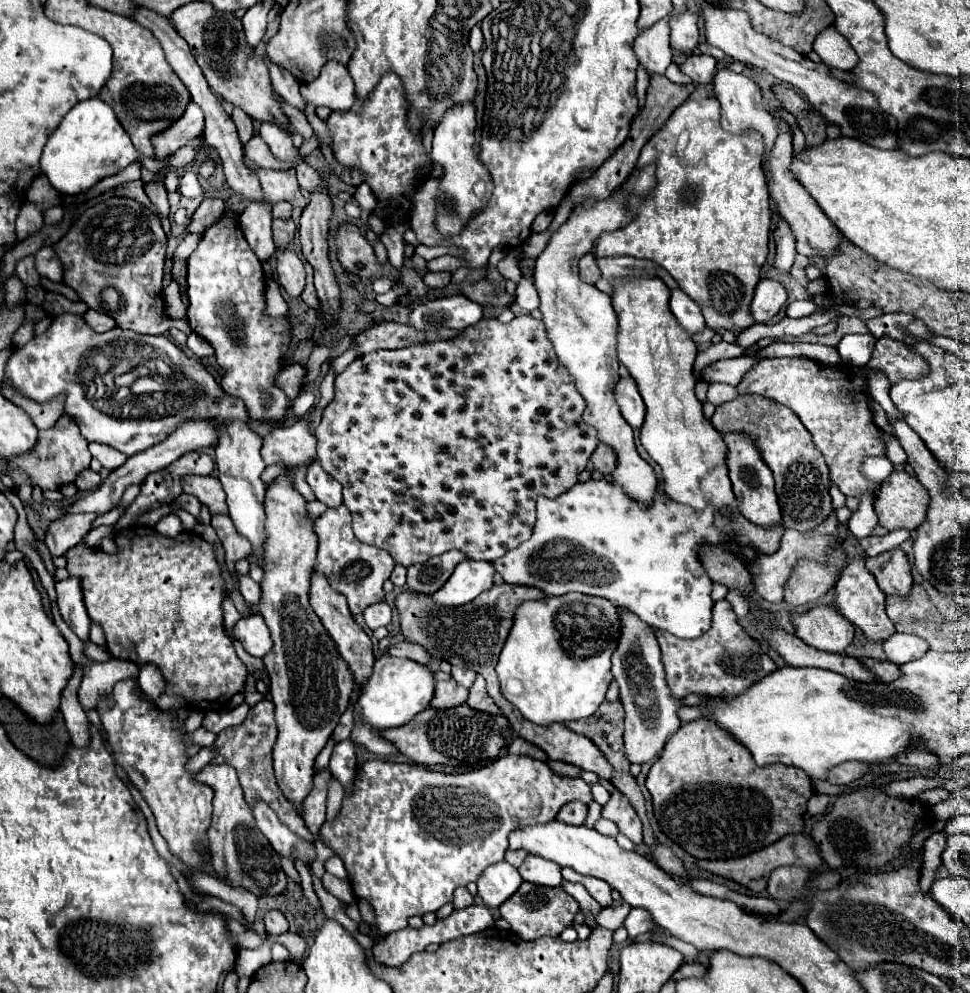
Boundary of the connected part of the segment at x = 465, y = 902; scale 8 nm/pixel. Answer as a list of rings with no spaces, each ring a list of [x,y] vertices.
[[[460,887],[460,889],[456,889],[456,893],[454,893],[454,901],[452,901],[454,909],[464,909],[464,907],[471,906],[473,902],[474,897],[468,893],[468,889],[466,889],[466,887]]]

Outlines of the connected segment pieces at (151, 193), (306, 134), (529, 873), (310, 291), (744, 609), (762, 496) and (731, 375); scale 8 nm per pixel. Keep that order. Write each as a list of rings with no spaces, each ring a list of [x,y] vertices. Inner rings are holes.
[[[144,183],[144,191],[146,191],[146,195],[150,197],[150,201],[152,201],[152,205],[162,213],[162,215],[166,215],[168,217],[168,213],[170,213],[170,205],[168,205],[168,199],[166,199],[166,187],[162,185],[162,183]]]
[[[280,97],[280,105],[282,105],[282,109],[284,109],[284,113],[288,115],[288,119],[290,119],[290,125],[292,125],[292,129],[296,131],[296,133],[300,133],[302,137],[304,137],[304,141],[308,141],[312,135],[314,135],[314,131],[312,131],[312,127],[310,127],[310,123],[306,121],[306,115],[302,113],[302,111],[298,111],[298,109],[294,109],[294,107],[290,107],[282,97]]]
[[[530,855],[522,865],[520,865],[520,875],[528,883],[544,885],[544,887],[560,887],[562,885],[562,875],[560,875],[560,865],[554,865],[554,861],[546,861],[544,857]]]
[[[304,263],[306,265],[306,289],[304,289],[304,293],[302,293],[302,299],[304,299],[304,303],[310,307],[310,309],[318,309],[318,295],[316,295],[316,289],[314,289],[314,285],[312,285],[312,267],[308,265],[308,263]]]
[[[729,589],[726,599],[731,604],[738,617],[746,616],[750,611],[750,605],[745,597],[735,589]]]
[[[722,433],[722,437],[724,437],[724,441],[728,443],[728,449],[730,449],[728,469],[730,469],[732,489],[734,489],[740,513],[748,521],[752,521],[754,525],[760,525],[760,527],[766,527],[766,529],[774,529],[774,527],[782,525],[782,513],[780,513],[780,505],[778,505],[778,495],[774,491],[772,471],[768,469],[768,465],[758,455],[758,449],[754,447],[752,439],[742,437],[740,433]]]
[[[734,357],[734,359],[722,359],[708,367],[704,367],[702,381],[706,383],[728,383],[738,385],[744,373],[754,365],[756,357]]]

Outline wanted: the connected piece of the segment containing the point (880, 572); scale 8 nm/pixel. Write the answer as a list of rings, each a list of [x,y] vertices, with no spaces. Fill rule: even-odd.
[[[900,547],[880,553],[876,557],[868,557],[866,569],[876,577],[876,583],[884,593],[902,595],[902,597],[910,593],[912,587],[910,563]]]

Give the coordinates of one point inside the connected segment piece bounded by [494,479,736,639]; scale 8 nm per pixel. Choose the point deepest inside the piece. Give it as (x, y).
(593, 539)

